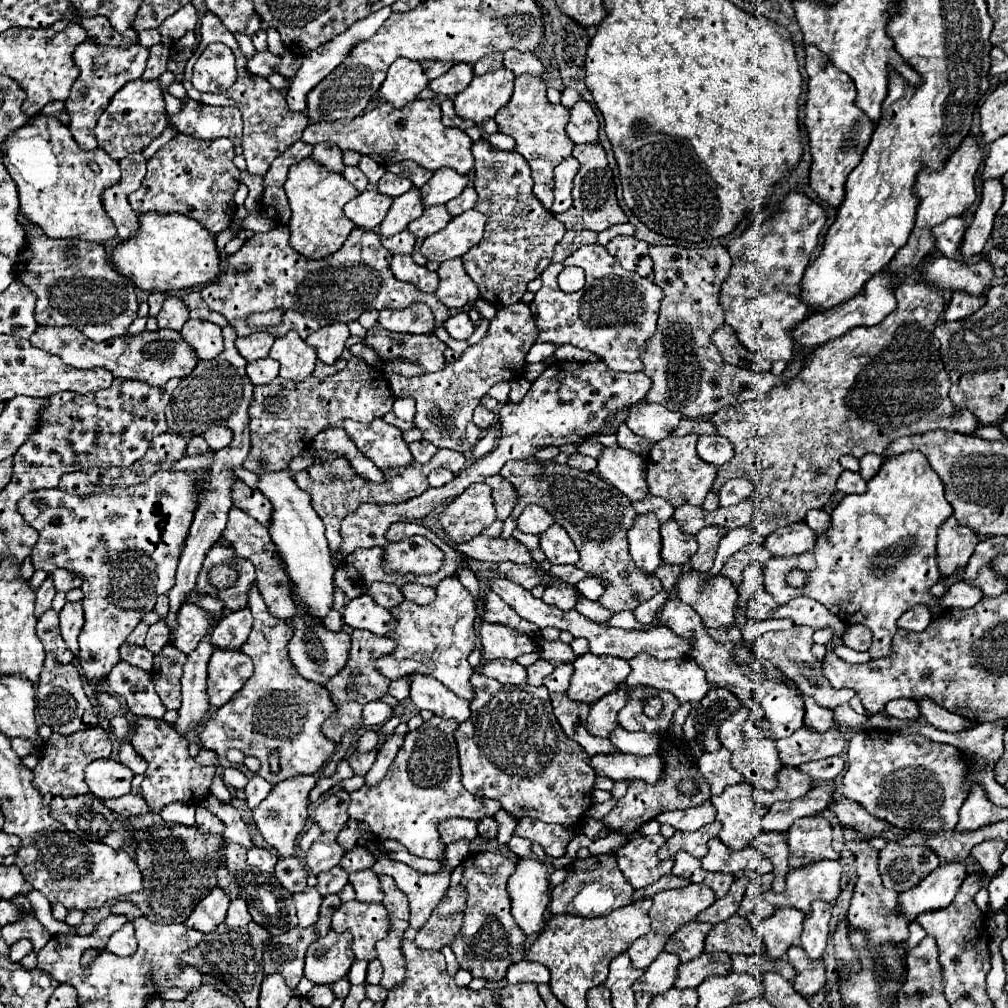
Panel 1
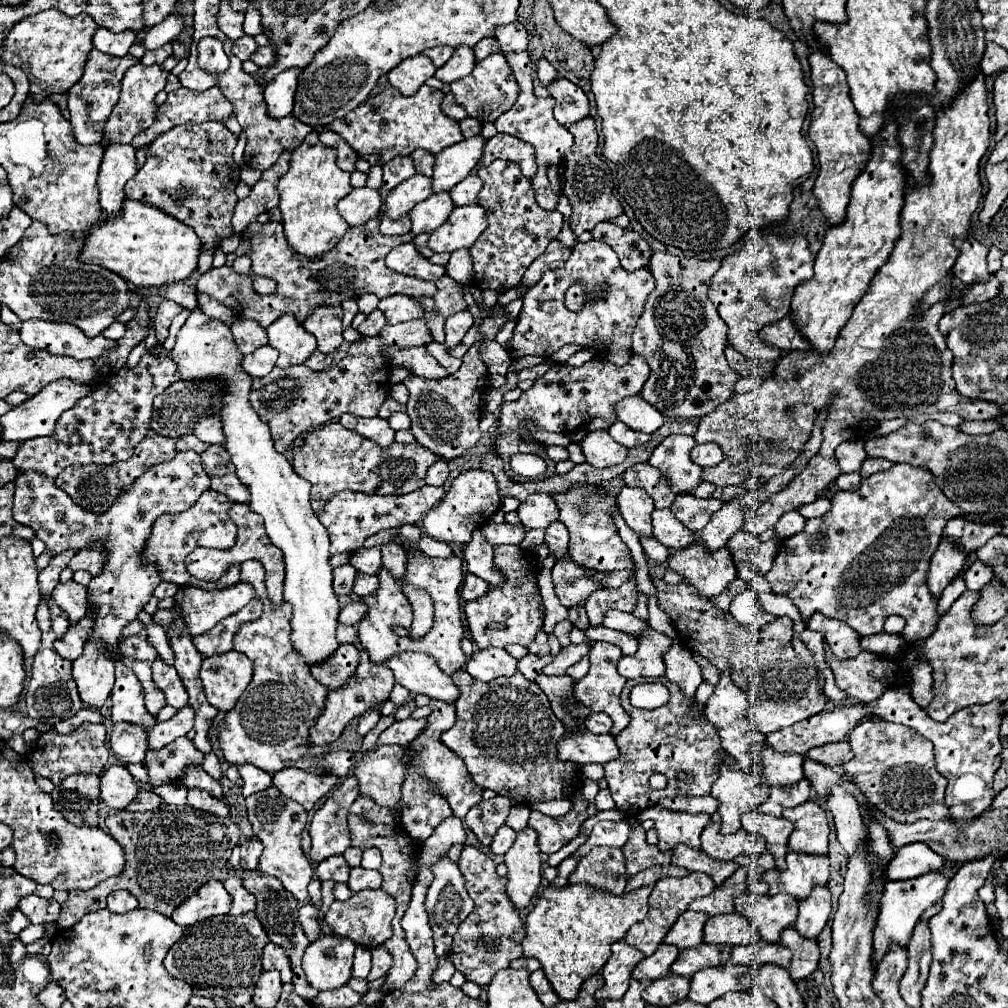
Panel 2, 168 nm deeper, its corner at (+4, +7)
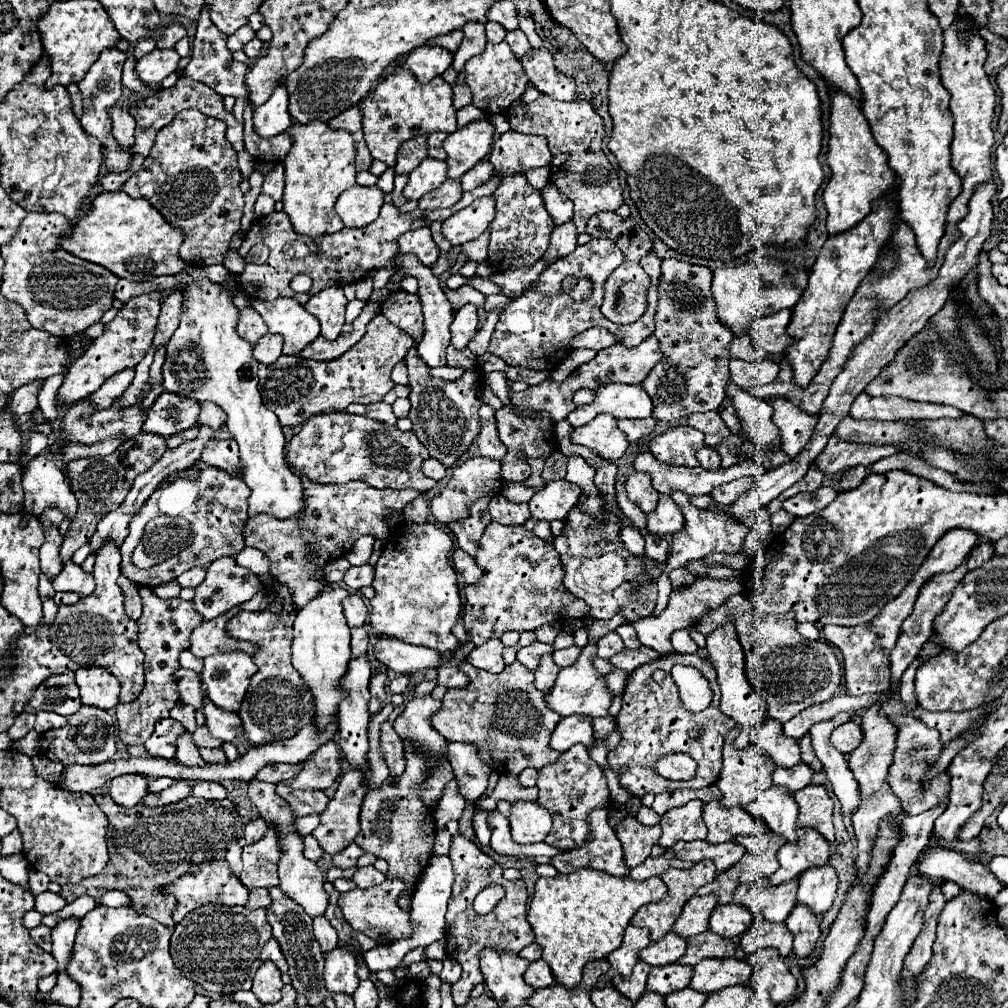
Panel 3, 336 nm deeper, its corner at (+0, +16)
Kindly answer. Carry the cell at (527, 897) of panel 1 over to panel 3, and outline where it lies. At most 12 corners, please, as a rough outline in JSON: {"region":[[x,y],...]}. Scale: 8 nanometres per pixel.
{"region":[[537,802],[511,804],[511,836],[535,844],[551,830]]}

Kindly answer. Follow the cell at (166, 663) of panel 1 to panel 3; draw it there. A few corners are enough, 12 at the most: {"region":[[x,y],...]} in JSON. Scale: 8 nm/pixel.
{"region":[[179,668],[175,674],[181,702],[203,708],[201,676]]}

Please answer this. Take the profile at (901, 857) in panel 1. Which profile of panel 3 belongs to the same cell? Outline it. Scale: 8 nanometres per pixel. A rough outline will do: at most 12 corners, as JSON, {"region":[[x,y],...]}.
{"region":[[927,846],[915,870],[993,900],[1007,884],[959,852]]}

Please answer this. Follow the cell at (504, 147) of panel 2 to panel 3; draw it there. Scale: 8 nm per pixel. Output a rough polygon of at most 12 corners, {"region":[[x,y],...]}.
{"region":[[509,130],[493,142],[495,176],[549,166],[543,136]]}

